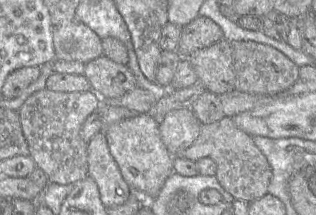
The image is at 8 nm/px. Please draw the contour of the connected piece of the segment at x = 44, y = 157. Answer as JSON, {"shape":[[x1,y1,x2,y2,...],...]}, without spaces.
{"shape":[[43,89,35,92,18,110,23,134,28,144,29,155,48,177,50,183,74,184,88,176,87,143,81,138,80,130,88,116,95,113,103,101,94,91,59,92]]}

